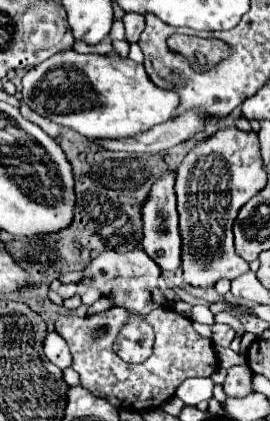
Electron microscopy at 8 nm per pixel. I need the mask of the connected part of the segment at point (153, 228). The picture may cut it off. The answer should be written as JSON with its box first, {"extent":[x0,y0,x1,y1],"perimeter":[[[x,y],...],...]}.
{"extent":[142,170,182,270],"perimeter":[[[166,170],[152,186],[148,198],[142,204],[142,248],[156,260],[156,264],[162,270],[176,270],[182,262],[182,236],[180,236],[180,226],[178,226],[178,210],[176,210],[176,192],[174,192],[174,180],[176,174],[172,170]]]}

